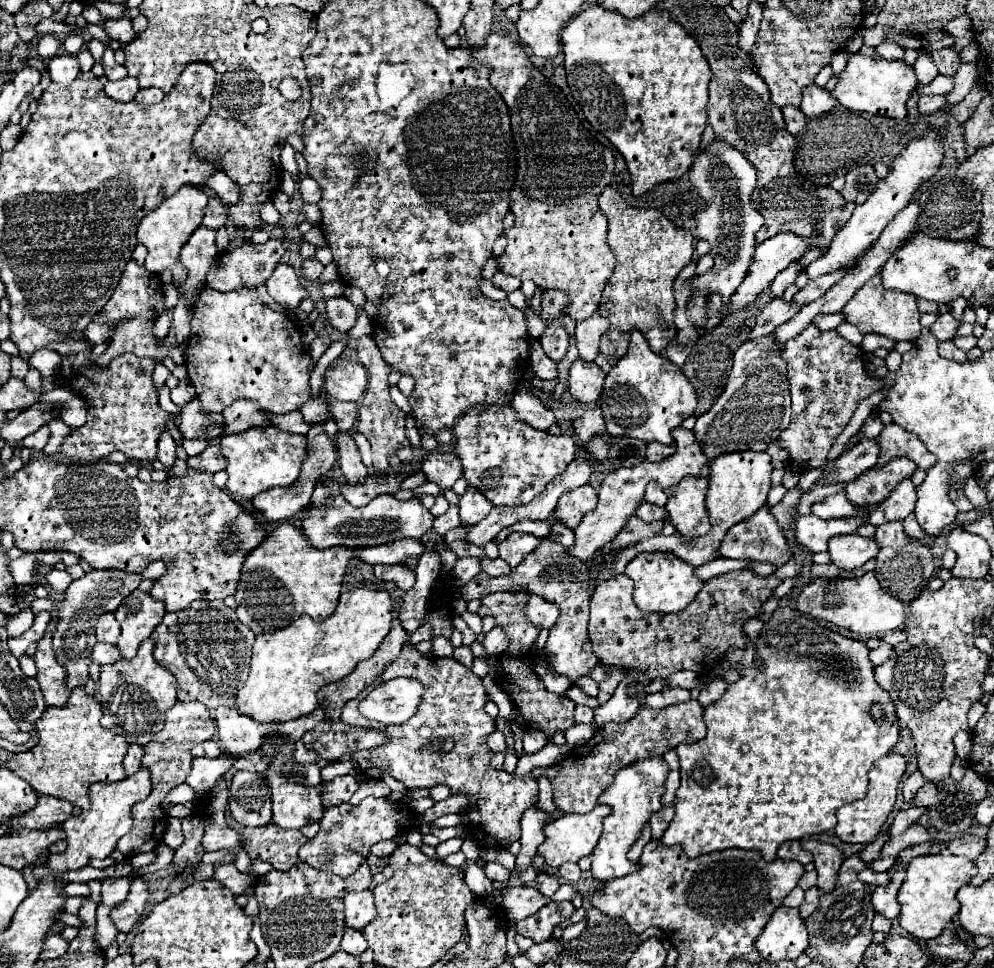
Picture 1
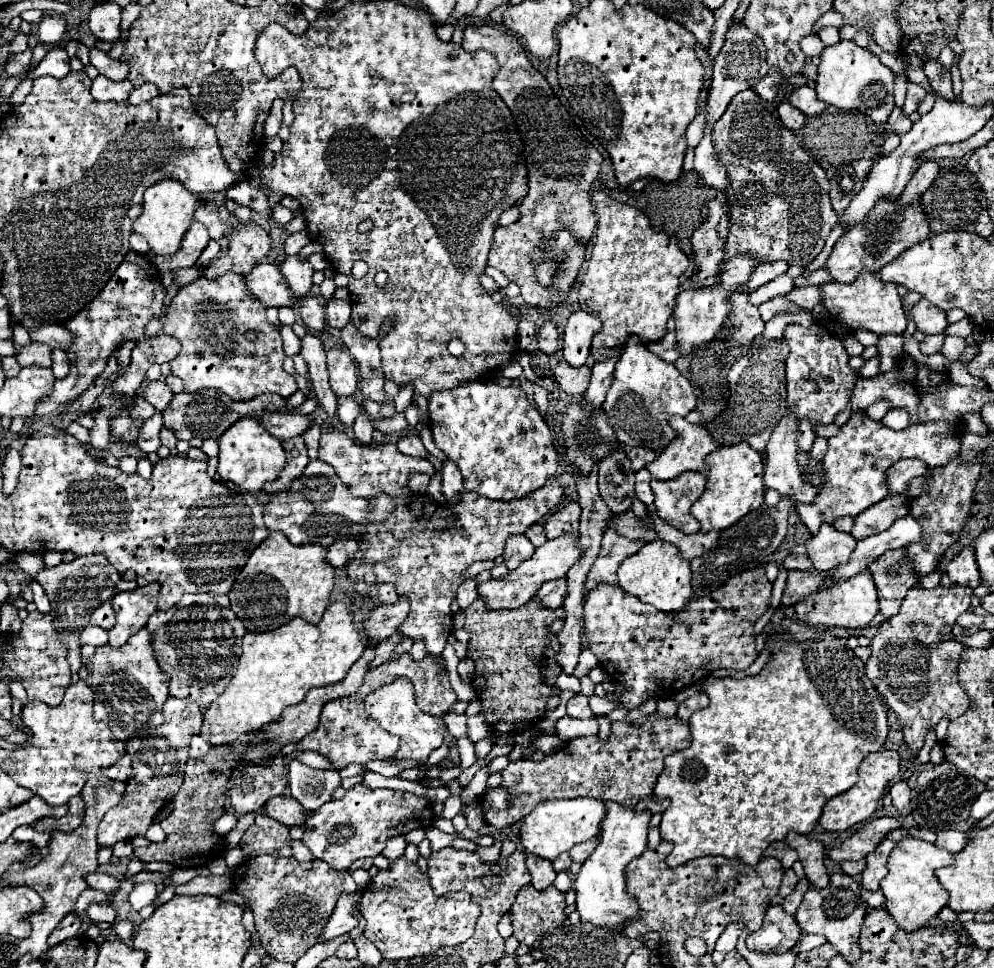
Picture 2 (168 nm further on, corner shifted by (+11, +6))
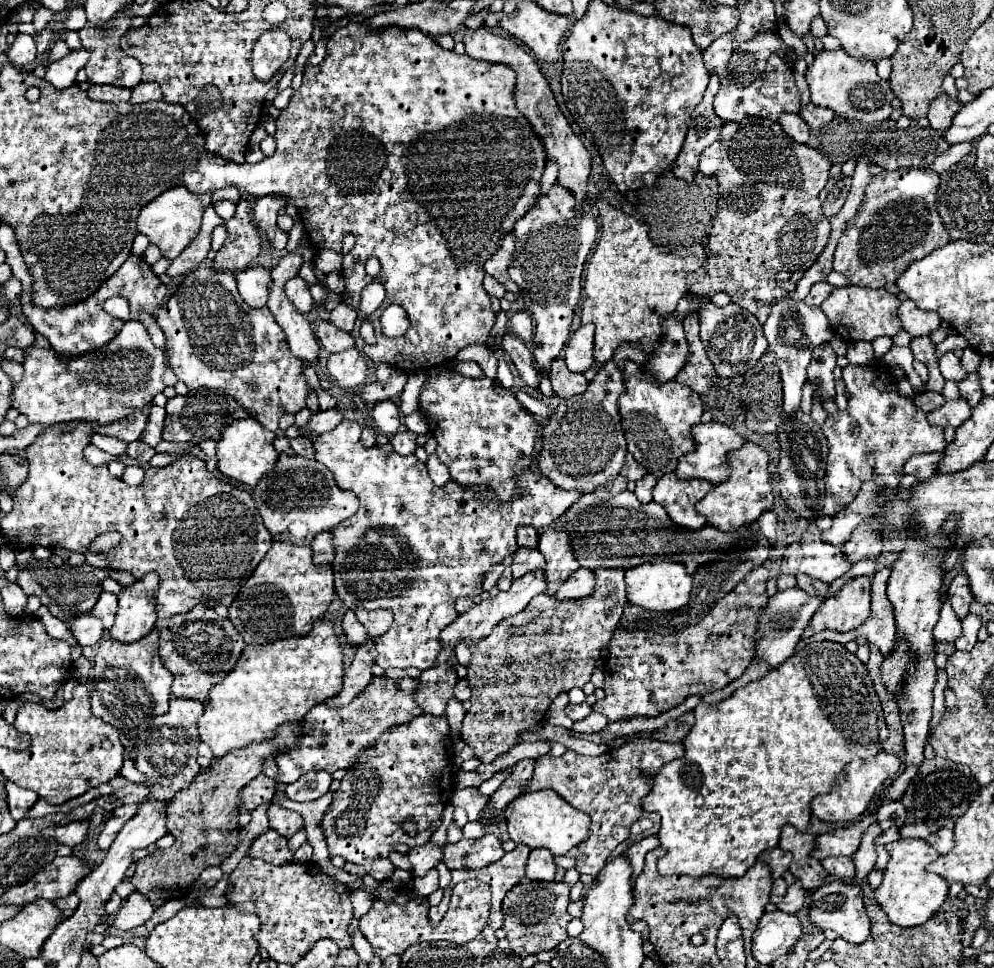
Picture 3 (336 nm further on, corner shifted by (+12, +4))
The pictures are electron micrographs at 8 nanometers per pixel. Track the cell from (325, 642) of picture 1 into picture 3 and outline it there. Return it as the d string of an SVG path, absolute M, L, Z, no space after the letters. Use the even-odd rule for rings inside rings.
M319 619L307 635L279 639L267 645L247 645L235 669L211 687L209 703L199 717L199 739L211 747L215 757L223 757L231 749L269 739L281 723L303 719L313 705L341 691L343 649L333 623L325 619Z

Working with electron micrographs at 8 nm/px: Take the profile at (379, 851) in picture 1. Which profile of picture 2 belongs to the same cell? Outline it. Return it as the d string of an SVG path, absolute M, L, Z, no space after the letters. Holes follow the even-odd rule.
M398 835L398 837L392 837L392 839L386 841L386 849L384 849L382 855L384 855L386 859L394 861L394 859L398 859L398 857L404 855L404 849L406 849L406 841L404 841L402 835Z

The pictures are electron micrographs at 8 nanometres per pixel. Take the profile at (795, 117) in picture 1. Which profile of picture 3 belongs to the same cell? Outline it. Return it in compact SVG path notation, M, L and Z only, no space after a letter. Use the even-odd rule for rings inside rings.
M783 113L779 117L779 125L783 127L783 131L793 137L797 143L807 143L811 129L807 127L807 123L803 123L803 119L797 113Z

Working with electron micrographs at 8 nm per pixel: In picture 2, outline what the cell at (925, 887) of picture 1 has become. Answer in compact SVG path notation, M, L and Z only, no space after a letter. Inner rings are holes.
M904 837L894 845L888 855L888 875L884 877L884 881L880 881L880 889L886 897L884 909L892 915L900 929L916 931L924 927L948 903L948 891L940 885L934 871L936 867L950 865L950 861L952 855L946 849L940 849L934 843L916 837Z

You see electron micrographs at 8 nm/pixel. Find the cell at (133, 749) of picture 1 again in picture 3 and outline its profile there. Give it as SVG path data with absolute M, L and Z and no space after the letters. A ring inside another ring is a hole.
M115 775L115 779L111 779L109 785L113 787L113 793L109 795L113 809L117 809L117 807L121 807L121 805L141 803L143 797L149 795L149 789L147 789L147 787L143 787L143 785L139 785L139 783L133 783L133 781L125 779L123 775Z

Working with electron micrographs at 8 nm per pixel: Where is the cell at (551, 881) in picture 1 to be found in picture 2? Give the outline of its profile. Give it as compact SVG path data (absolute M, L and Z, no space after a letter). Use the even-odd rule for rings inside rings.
M528 855L526 857L526 865L528 865L528 871L532 875L534 889L546 889L556 879L556 871L552 869L552 863L548 859L542 859L542 857L536 857L536 855Z

